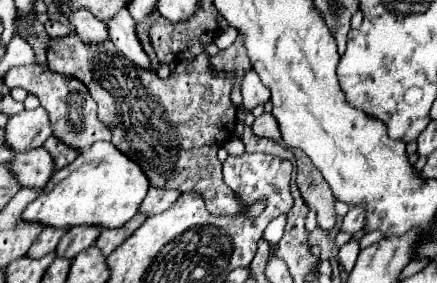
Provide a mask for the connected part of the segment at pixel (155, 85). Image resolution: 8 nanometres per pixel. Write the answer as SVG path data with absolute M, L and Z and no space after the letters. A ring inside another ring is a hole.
M74 32L60 38L48 40L48 68L52 72L78 78L90 90L90 96L98 104L98 118L112 130L112 144L134 160L142 172L148 176L150 186L168 188L178 192L196 192L204 198L206 210L216 216L236 214L242 208L236 202L236 194L222 180L222 164L216 158L218 148L230 138L236 126L236 106L230 100L232 74L212 74L208 54L196 56L192 62L178 62L166 80L160 80L156 72L134 66L126 60L110 40L100 44L86 44Z

